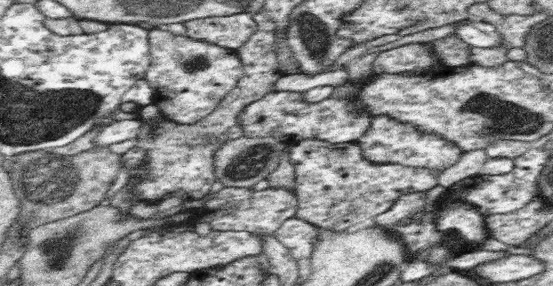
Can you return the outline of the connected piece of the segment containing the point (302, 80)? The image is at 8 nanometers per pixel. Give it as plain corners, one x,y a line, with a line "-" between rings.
336,70
336,72
328,72
324,76
306,76
306,74
294,74
294,76
282,76
274,90
276,92
302,92
306,94
308,90
314,90
318,86
342,86
350,80
350,74
344,70

